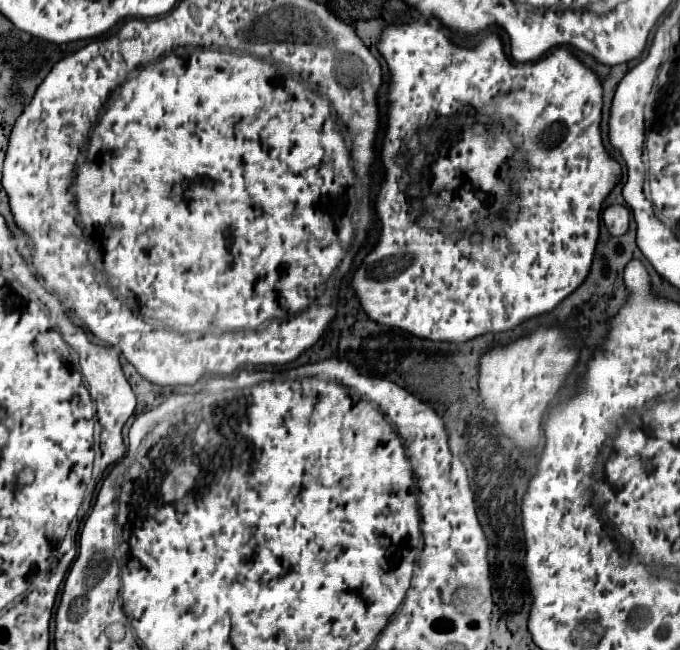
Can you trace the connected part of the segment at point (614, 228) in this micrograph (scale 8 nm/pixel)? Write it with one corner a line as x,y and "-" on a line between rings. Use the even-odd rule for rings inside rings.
610,205
604,209
602,219
612,235
624,235
630,225
630,213
624,205

